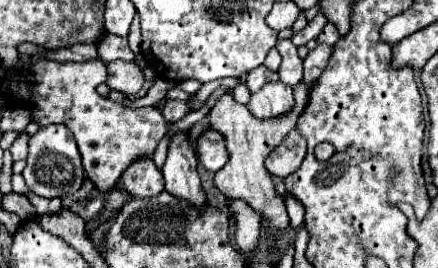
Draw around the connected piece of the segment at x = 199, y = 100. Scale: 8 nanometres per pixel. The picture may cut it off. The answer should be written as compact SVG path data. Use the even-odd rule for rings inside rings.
M230 77L230 79L217 79L203 83L199 91L196 92L193 100L188 101L188 104L192 110L196 111L206 103L210 94L220 86L232 87L232 89L234 89L238 83L240 83L240 79L234 79L234 77Z

